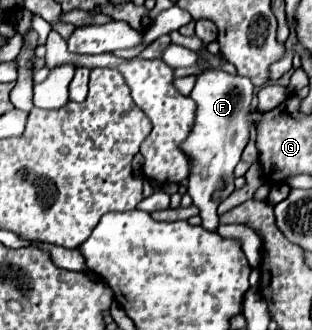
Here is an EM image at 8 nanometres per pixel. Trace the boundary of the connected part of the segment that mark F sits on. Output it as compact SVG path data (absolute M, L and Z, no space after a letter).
M206 70L198 76L192 90L192 100L196 102L196 120L188 138L180 144L180 150L190 160L188 174L188 194L200 208L202 226L206 230L216 230L218 226L218 204L234 192L234 168L250 142L250 114L254 86L244 76L232 76L224 70Z

